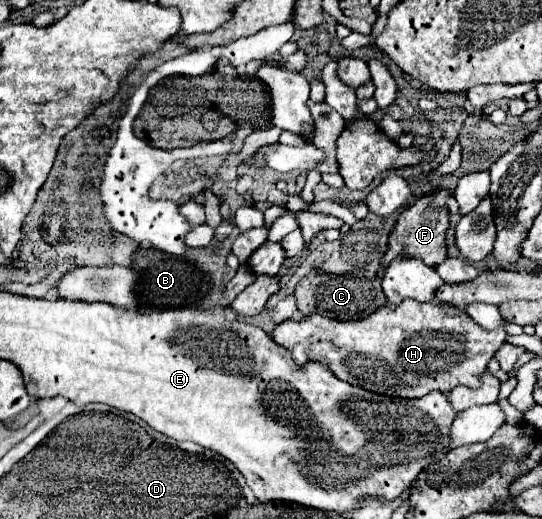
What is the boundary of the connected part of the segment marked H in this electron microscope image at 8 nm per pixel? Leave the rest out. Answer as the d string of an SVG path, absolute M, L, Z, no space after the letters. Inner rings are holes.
M402 300L402 304L398 306L384 304L364 320L342 322L320 314L306 316L302 320L288 318L280 322L272 332L272 340L288 348L296 364L316 360L348 384L366 388L370 392L400 396L400 398L420 398L432 390L450 392L458 384L468 388L480 388L482 386L480 376L486 372L490 358L502 346L506 336L508 334L504 326L498 326L496 330L486 330L478 326L468 314L456 310L450 304L430 304L430 302L416 302L416 300Z

